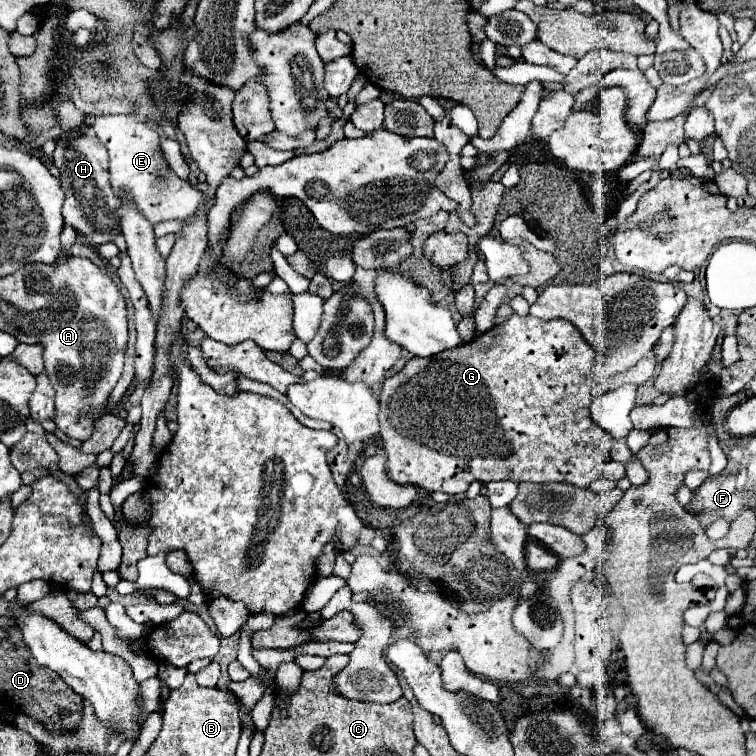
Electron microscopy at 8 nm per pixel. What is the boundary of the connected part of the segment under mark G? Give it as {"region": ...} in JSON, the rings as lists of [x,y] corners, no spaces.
{"region":[[[512,315],[506,323],[492,327],[490,331],[482,333],[480,339],[474,339],[470,343],[464,343],[456,349],[448,349],[442,351],[434,357],[412,357],[406,367],[388,377],[382,385],[380,391],[380,437],[384,441],[384,449],[388,455],[388,475],[396,481],[396,483],[410,483],[410,485],[418,485],[426,491],[442,491],[442,493],[466,493],[468,485],[472,481],[482,481],[482,483],[490,483],[490,481],[532,481],[532,483],[552,483],[552,481],[564,481],[576,487],[590,487],[594,479],[598,479],[606,467],[606,463],[610,461],[610,445],[612,445],[612,437],[594,423],[594,419],[590,417],[590,403],[592,399],[596,399],[596,395],[602,395],[604,391],[610,391],[612,387],[620,387],[624,383],[632,383],[636,387],[646,385],[654,375],[656,375],[656,349],[658,345],[654,345],[640,361],[636,367],[632,367],[628,373],[620,373],[620,375],[612,375],[606,381],[598,381],[594,379],[594,365],[596,365],[596,349],[588,347],[588,343],[584,343],[584,337],[580,335],[580,331],[576,331],[576,327],[572,327],[572,323],[568,323],[568,319],[536,319],[532,315],[520,317],[520,315]]]}

